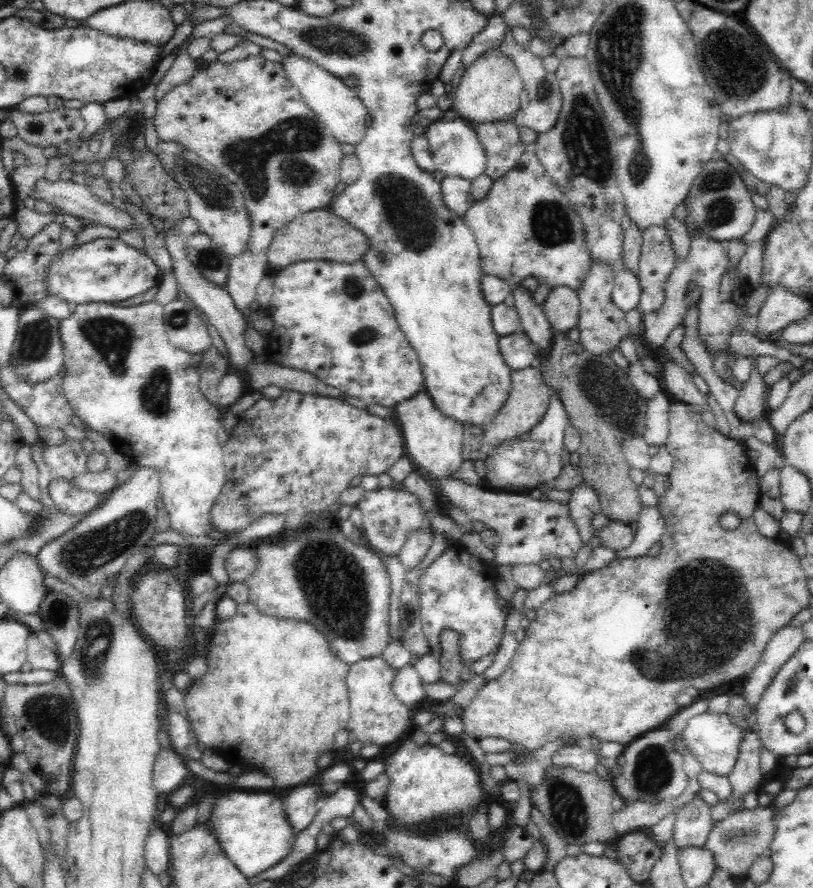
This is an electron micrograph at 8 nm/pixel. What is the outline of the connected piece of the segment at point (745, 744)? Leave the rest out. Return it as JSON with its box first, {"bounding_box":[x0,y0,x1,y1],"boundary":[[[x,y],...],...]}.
{"bounding_box":[727,731,766,813],"boundary":[[[743,731],[743,739],[738,760],[732,772],[727,776],[731,782],[733,797],[728,800],[732,805],[732,813],[743,810],[742,796],[749,790],[760,791],[766,778],[760,771],[760,752],[762,741],[756,731]]]}

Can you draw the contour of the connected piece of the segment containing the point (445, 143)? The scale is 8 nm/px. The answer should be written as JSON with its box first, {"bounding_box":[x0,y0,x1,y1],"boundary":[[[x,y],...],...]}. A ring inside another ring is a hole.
{"bounding_box":[425,116,486,182],"boundary":[[[459,116],[455,120],[450,120],[450,122],[438,119],[428,126],[425,135],[429,140],[435,170],[440,170],[447,176],[456,176],[471,182],[476,180],[478,176],[486,174],[486,151],[478,140],[473,124]]]}

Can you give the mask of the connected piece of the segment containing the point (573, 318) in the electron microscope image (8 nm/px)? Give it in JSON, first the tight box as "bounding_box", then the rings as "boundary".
{"bounding_box":[542,286,581,332],"boundary":[[[565,286],[551,287],[542,304],[552,332],[569,332],[579,324],[581,302],[578,293]]]}

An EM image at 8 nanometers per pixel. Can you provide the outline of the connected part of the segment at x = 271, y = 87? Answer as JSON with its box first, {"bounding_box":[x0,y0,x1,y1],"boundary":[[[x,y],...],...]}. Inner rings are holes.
{"bounding_box":[155,55,344,356],"boundary":[[[260,55],[232,64],[202,64],[190,80],[176,86],[159,101],[155,116],[159,140],[182,144],[208,161],[232,182],[245,198],[252,223],[249,243],[240,256],[231,260],[224,287],[244,317],[246,346],[257,356],[264,355],[270,342],[254,328],[249,316],[253,312],[250,306],[256,301],[256,287],[266,276],[266,268],[269,267],[267,249],[276,231],[284,228],[293,218],[330,206],[334,189],[341,182],[339,170],[344,154],[340,149],[340,142],[326,129],[306,105],[300,92],[287,80],[281,64],[269,62]]]}

